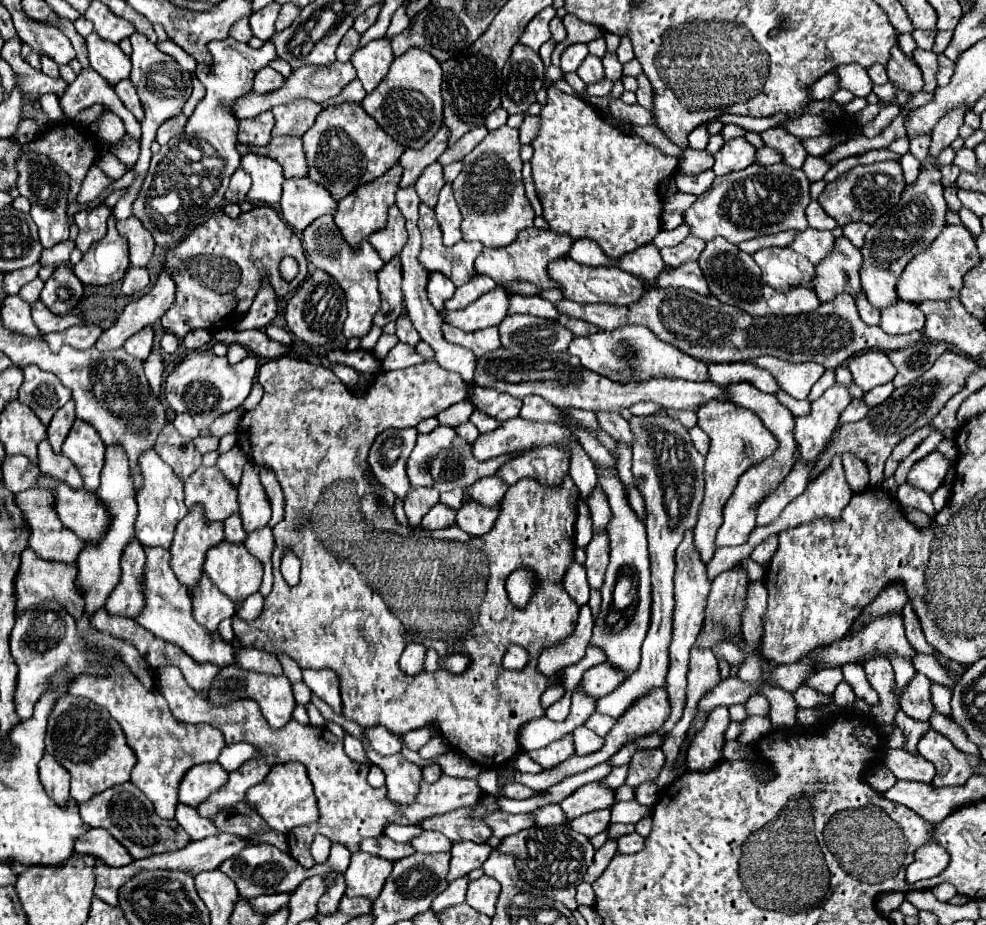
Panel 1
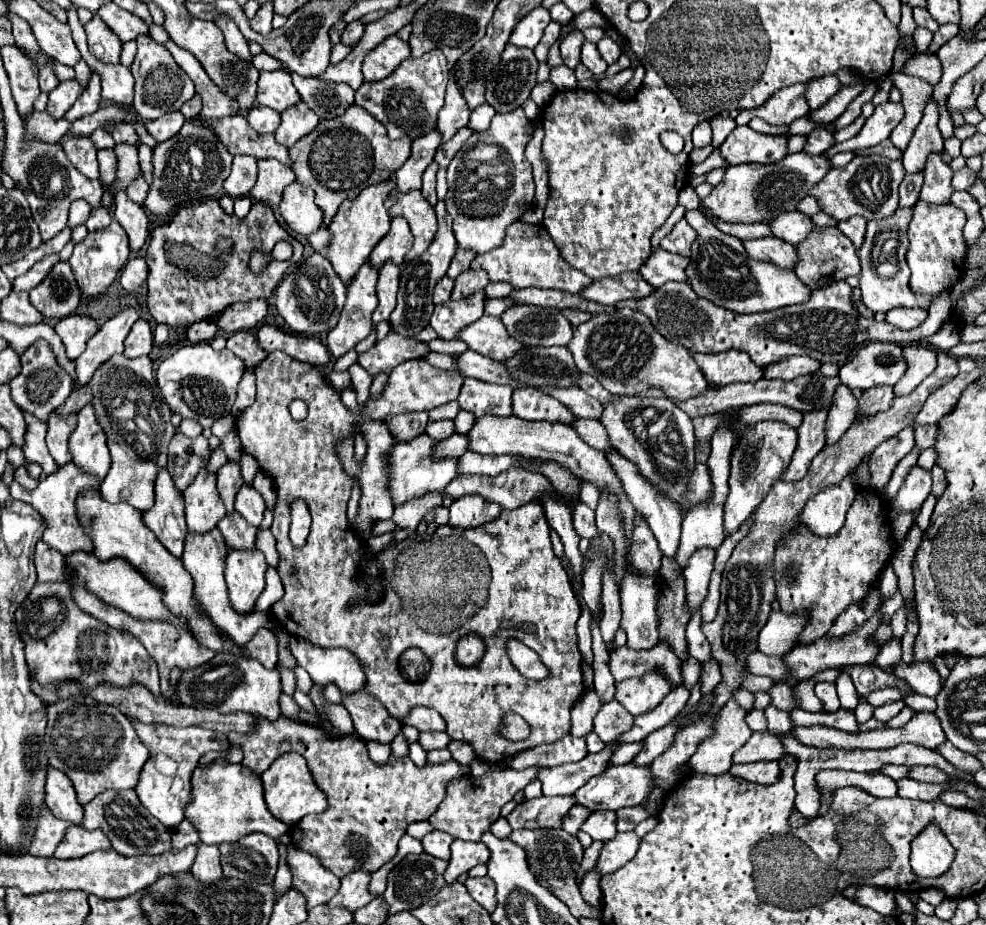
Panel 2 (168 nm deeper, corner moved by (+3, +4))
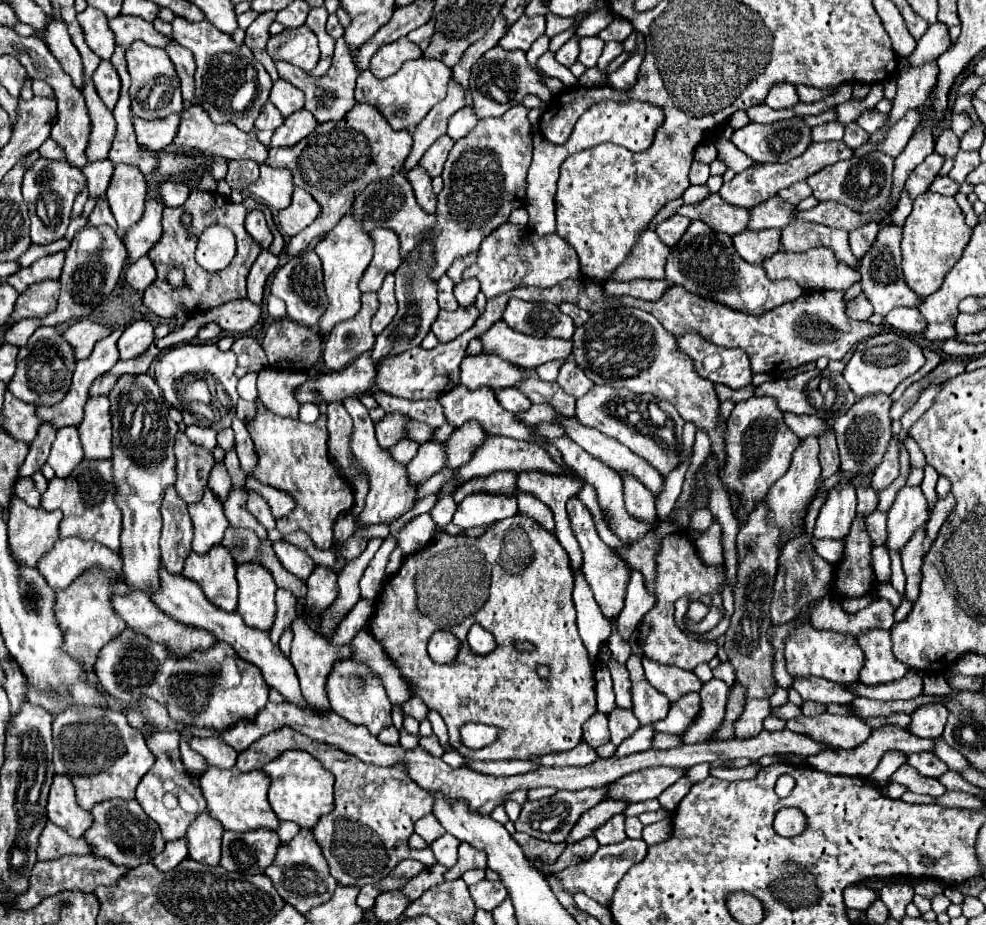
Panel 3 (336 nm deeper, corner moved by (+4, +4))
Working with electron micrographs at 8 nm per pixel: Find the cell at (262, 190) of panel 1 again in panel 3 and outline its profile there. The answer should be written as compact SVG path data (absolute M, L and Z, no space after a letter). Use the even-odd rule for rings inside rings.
M260 164L260 178L250 186L250 192L274 210L282 210L290 204L292 190L292 172L288 172L288 168L272 168L268 164Z

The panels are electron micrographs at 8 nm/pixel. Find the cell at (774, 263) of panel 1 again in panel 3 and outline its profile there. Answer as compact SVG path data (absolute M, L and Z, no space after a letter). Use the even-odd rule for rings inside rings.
M764 230L764 232L740 232L732 236L736 252L748 264L762 264L768 256L782 250L782 232Z

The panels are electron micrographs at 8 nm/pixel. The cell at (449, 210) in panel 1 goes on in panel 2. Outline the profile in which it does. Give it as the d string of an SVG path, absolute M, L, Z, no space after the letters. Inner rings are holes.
M443 200L437 202L435 212L437 212L437 220L439 220L439 230L433 238L433 244L421 256L417 256L417 260L409 260L401 266L397 308L393 310L393 314L389 318L391 330L401 336L409 336L409 338L429 326L429 318L433 314L433 288L435 288L437 280L441 280L441 276L445 276L449 262L457 250L457 242L455 242L455 236L451 230L451 216L447 214Z

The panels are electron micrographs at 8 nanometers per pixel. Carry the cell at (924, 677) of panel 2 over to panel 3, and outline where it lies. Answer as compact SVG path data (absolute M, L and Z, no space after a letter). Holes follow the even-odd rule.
M888 630L866 632L864 636L858 638L858 644L864 652L864 666L860 670L860 682L872 686L872 684L892 682L906 676L908 666L894 658Z

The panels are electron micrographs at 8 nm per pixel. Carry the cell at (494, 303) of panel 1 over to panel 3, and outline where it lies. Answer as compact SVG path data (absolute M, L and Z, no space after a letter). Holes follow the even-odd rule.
M472 304L468 308L458 308L454 312L440 310L438 318L432 324L432 332L436 334L436 338L440 342L452 342L460 334L464 334L468 328L472 328L478 316L480 316L480 312L478 312L476 304Z

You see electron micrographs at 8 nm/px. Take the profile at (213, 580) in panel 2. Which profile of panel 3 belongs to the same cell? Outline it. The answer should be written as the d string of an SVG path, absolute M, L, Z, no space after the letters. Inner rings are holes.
M222 544L212 546L206 554L190 552L184 576L198 582L206 598L224 612L236 610L236 562Z

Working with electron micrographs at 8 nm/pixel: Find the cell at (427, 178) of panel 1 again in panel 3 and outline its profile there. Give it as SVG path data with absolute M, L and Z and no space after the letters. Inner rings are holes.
M416 166L412 172L408 172L408 180L414 188L416 200L418 204L428 212L428 214L436 214L436 194L432 192L432 178L428 176L428 172L424 172L424 168Z

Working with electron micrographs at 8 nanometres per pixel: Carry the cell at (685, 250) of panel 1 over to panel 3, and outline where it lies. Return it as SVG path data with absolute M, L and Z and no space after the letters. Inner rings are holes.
M674 214L672 218L664 220L658 228L656 228L656 234L660 236L660 240L668 246L668 248L674 248L678 244L678 240L682 238L682 234L688 230L690 226L690 220L686 216L680 216L680 214Z

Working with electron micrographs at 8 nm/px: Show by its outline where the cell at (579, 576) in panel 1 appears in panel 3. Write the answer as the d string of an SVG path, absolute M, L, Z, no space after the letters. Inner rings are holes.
M520 492L518 494L518 512L534 518L542 528L548 528L548 532L554 533L555 522L552 510L544 502L540 502L536 496Z

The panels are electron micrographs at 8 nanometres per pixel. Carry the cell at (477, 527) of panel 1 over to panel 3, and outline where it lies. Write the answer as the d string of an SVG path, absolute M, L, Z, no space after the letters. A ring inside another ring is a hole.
M470 494L460 504L452 518L460 530L490 526L498 520L518 514L514 496L492 496L492 494Z

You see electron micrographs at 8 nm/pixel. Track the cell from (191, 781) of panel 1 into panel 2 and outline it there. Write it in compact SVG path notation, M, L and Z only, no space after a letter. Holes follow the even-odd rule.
M217 758L207 766L197 766L193 772L193 802L185 810L185 818L197 828L201 842L205 844L221 844L221 842L237 842L239 838L263 832L271 838L281 838L289 826L275 820L275 816L265 808L263 788L259 774L249 772L243 764L233 764L225 758Z

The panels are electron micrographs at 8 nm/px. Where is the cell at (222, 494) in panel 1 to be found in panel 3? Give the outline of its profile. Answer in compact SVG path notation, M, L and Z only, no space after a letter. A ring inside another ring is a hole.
M206 486L204 496L200 502L190 504L190 518L194 526L194 540L192 540L192 550L198 554L204 554L210 550L210 546L220 544L224 530L230 526L220 500L216 494Z

